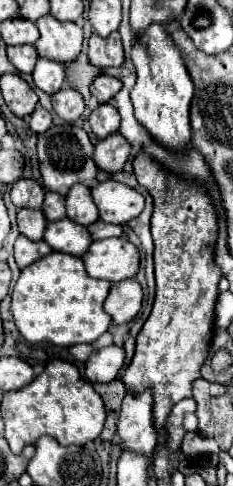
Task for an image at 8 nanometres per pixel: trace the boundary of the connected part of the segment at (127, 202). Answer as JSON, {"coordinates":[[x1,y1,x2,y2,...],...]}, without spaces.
{"coordinates":[[104,180,104,182,96,184,96,186,92,186,90,190,92,190,94,204,100,210,100,220,104,220,104,222,110,222,110,224,126,224,132,218,140,216,140,212,144,210,144,196,140,192,136,192,134,188,130,188,126,184,120,184,116,180]]}

